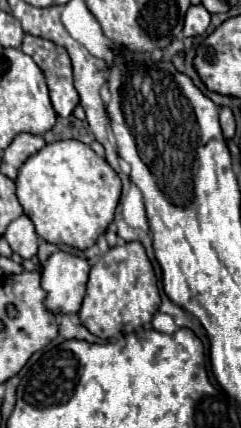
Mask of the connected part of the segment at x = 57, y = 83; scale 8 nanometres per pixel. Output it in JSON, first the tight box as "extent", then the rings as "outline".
{"extent":[20,34,78,118],"outline":[[[26,34],[20,50],[28,54],[44,72],[56,114],[68,118],[78,106],[78,92],[72,82],[72,62],[66,48],[56,46],[50,40]]]}

